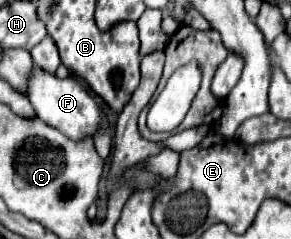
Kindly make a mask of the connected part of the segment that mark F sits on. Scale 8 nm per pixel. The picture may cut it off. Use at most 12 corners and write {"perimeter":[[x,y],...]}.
{"perimeter":[[33,66],[37,118],[71,140],[93,138],[99,104],[75,76]]}

